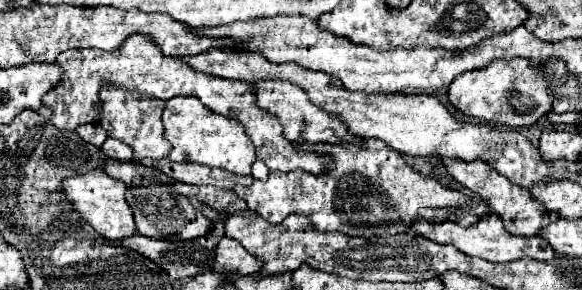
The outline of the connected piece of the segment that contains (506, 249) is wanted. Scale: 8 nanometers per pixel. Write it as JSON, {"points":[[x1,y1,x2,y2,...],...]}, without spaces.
{"points":[[485,214,483,218,477,220,477,224,469,226,469,228,461,228,459,224,453,224,453,222,441,222,441,224,433,224,433,222,427,222,425,218,413,218,411,220,411,226,419,236,431,240,431,242,437,242,437,244,451,244,455,246,457,250,469,254,469,256,475,256,475,258,481,258,481,260,487,260,487,262,513,262,513,260,519,260,519,258,525,258,525,256,531,256,535,260,541,260,541,262,547,262,555,256,555,252,551,250,549,242,541,236,513,236,513,234,507,234,507,230,503,230,503,222,497,214]]}

